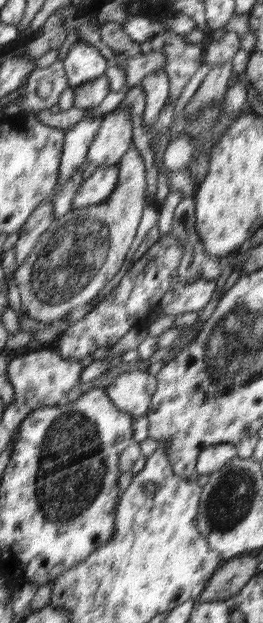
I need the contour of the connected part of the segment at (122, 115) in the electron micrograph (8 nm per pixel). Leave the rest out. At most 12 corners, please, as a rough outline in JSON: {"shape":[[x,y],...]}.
{"shape":[[128,111],[104,115],[88,153],[98,166],[117,164],[132,147]]}

